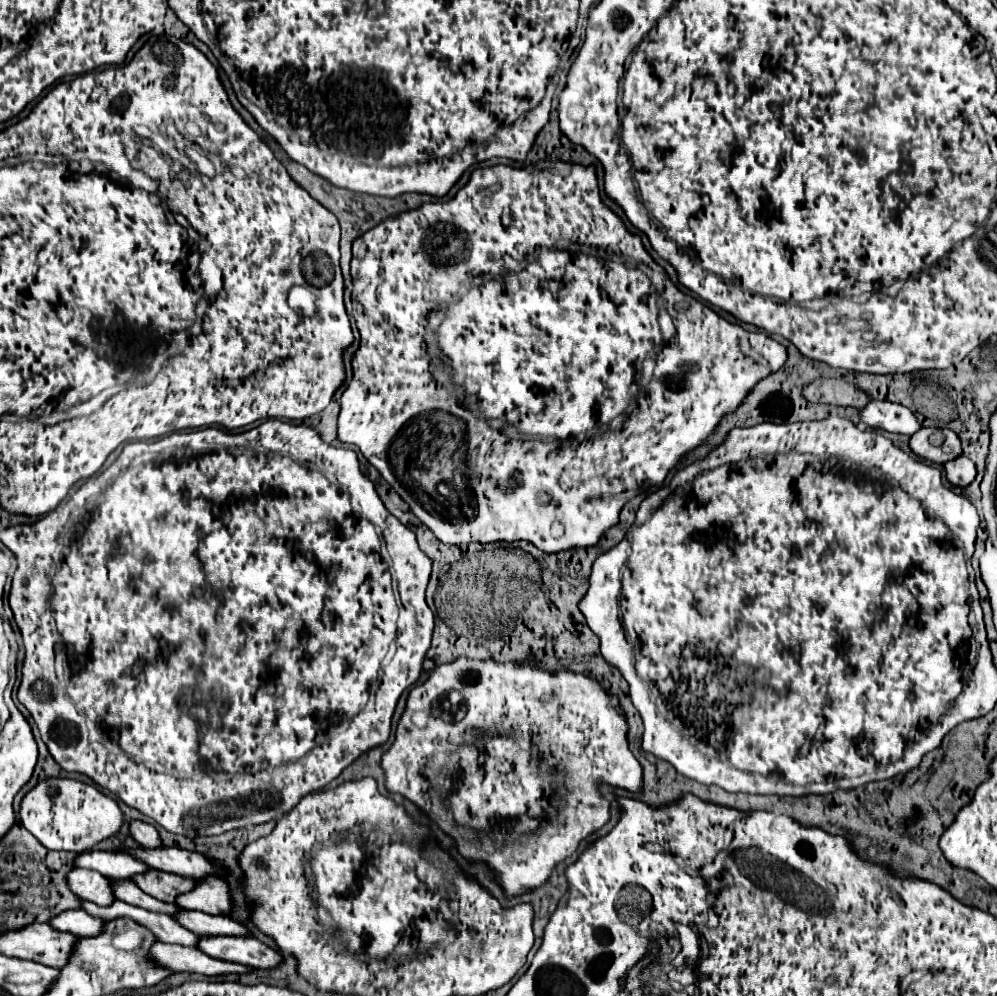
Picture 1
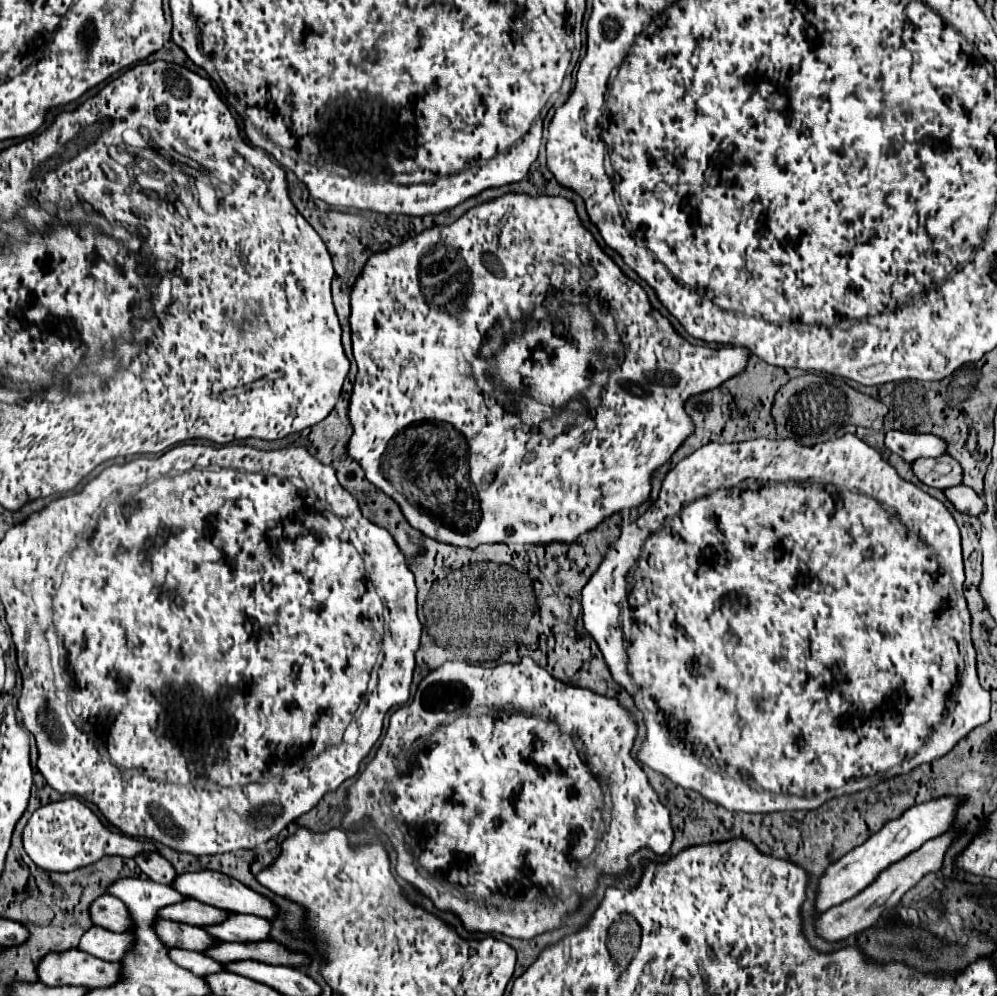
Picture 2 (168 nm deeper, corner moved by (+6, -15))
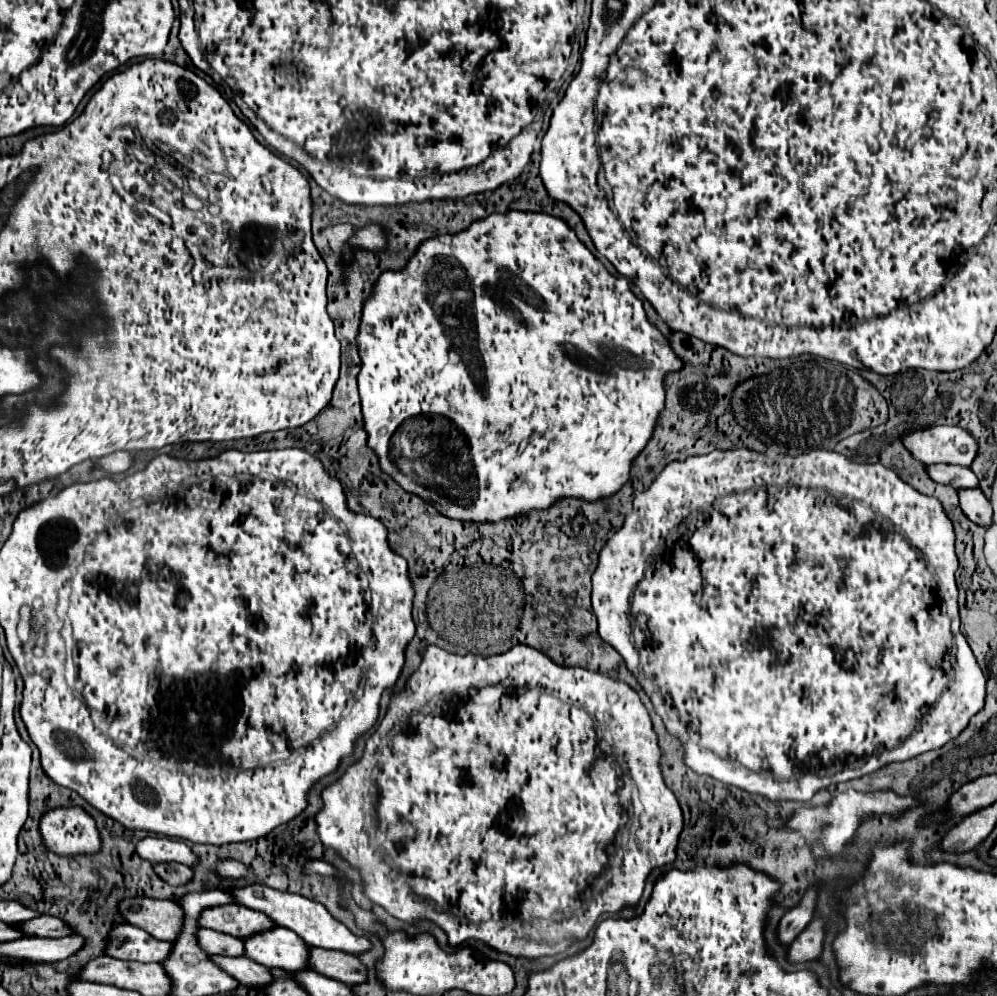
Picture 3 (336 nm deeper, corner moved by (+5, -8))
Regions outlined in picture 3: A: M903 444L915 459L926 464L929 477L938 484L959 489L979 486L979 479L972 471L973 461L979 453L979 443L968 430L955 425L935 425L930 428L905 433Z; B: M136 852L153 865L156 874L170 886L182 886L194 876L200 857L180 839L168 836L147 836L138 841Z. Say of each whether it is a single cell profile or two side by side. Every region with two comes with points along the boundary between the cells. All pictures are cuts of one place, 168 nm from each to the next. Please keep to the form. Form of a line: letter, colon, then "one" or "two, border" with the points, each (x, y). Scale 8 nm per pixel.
A: two, border (926, 466), (932, 463), (950, 463), (971, 467)
B: two, border (153, 865), (159, 862), (175, 861), (193, 869)

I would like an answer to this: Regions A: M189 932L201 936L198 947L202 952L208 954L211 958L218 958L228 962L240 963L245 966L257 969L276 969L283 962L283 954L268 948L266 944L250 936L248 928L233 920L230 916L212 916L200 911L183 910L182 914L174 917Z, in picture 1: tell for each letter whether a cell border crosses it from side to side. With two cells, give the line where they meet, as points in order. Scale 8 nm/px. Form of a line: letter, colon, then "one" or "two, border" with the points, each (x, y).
A: two, border (249, 936), (203, 935), (201, 937)

